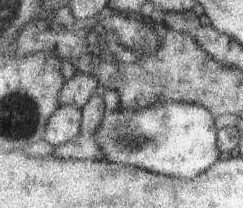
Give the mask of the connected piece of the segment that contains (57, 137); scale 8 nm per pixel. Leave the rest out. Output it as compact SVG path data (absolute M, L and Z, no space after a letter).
M61 106L48 126L48 140L54 148L64 146L83 133L83 109L78 106Z

